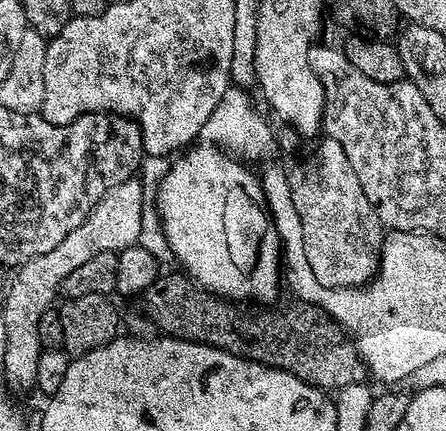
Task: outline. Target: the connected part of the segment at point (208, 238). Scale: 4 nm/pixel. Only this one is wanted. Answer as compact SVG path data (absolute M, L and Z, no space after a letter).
M193 145L176 160L156 190L156 210L160 213L158 225L165 232L179 269L202 288L230 302L275 303L272 301L276 298L276 289L282 286L282 249L279 233L265 203L261 179L252 175L240 158L233 157L219 145Z

